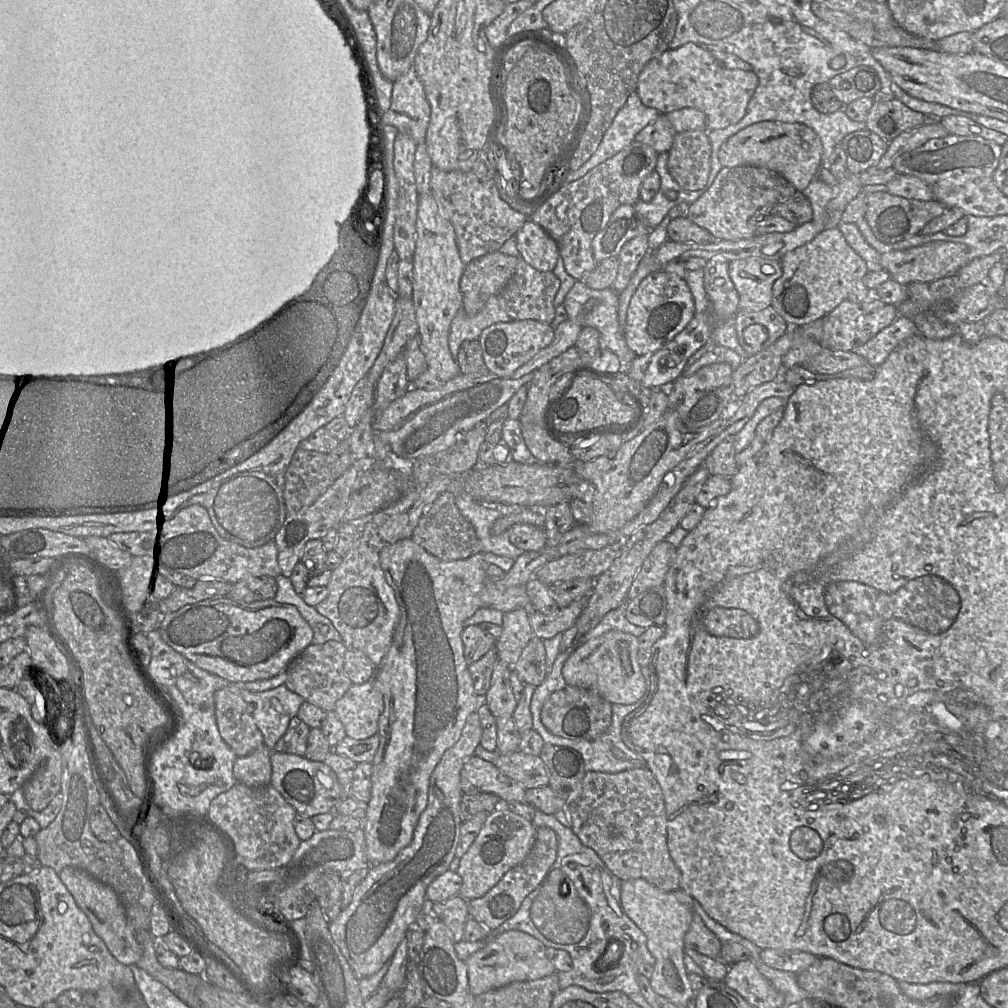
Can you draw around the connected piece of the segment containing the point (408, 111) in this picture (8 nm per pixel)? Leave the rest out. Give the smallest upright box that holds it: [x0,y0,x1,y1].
[382,63,431,143]

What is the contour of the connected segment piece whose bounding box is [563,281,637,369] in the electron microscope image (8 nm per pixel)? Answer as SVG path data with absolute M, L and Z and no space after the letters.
M577 281L565 297L564 307L566 308L568 319L584 327L594 327L599 331L600 348L605 348L615 353L622 365L628 367L637 356L627 345L625 339L625 329L618 321L619 294L612 288L604 290L594 290L589 288L583 281Z

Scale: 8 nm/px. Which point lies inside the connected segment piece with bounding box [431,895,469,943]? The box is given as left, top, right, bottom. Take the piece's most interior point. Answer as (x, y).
(454, 913)

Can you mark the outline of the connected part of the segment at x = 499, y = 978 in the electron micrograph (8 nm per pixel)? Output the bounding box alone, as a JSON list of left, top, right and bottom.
[465,930,556,997]

